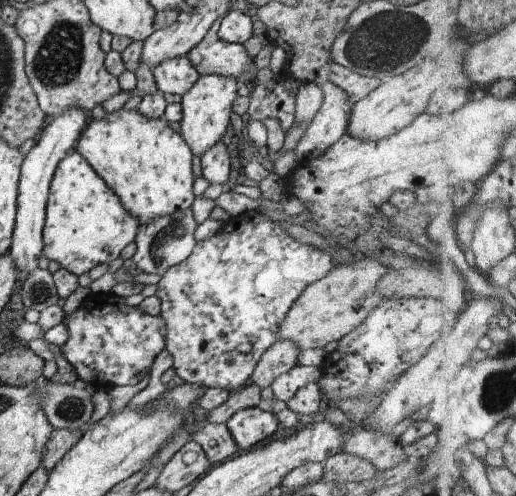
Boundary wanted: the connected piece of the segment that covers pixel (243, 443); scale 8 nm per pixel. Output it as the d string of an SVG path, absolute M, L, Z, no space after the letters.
M260 407L240 409L226 423L240 450L250 449L254 444L268 440L278 431L278 418L273 412Z

